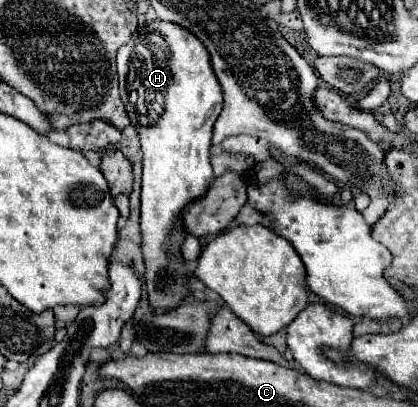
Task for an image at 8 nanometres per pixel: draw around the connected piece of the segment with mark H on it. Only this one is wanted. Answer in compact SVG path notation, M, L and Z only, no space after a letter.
M153 20L147 28L149 32L135 32L133 40L117 52L117 72L119 72L119 94L129 114L131 124L135 126L141 152L143 152L143 184L141 184L141 252L145 262L145 286L149 292L149 306L155 314L167 314L191 296L189 280L191 272L185 266L181 246L187 238L183 224L183 208L199 198L203 198L213 180L211 168L211 130L221 112L223 96L213 68L209 64L209 54L205 46L185 28L177 24L163 24Z

